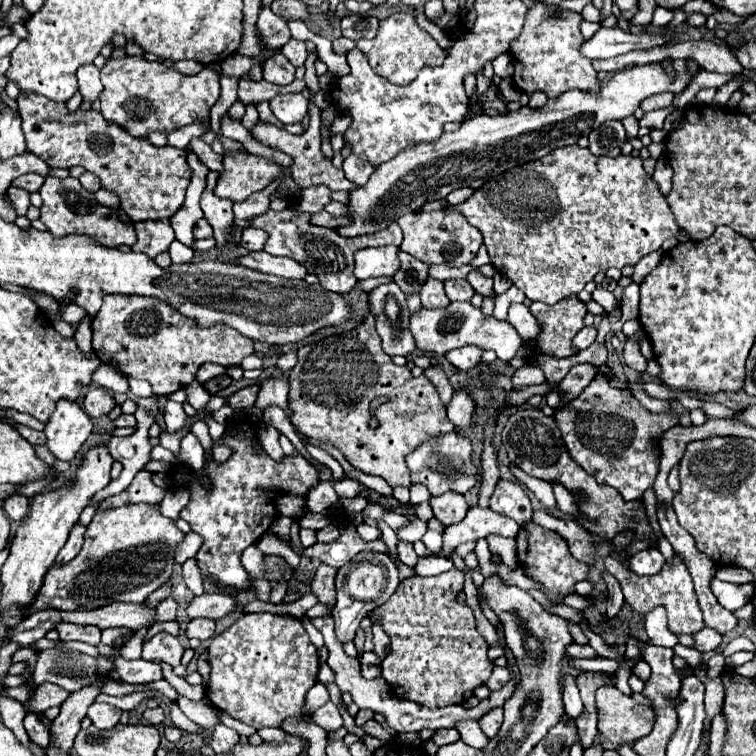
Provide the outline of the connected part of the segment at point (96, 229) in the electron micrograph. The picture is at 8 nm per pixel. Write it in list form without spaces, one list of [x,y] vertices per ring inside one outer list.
[[[47,176],[43,188],[39,190],[43,198],[41,206],[41,222],[47,226],[47,230],[53,236],[69,236],[69,234],[85,234],[95,240],[95,244],[105,246],[105,248],[117,248],[121,244],[133,246],[137,242],[137,234],[133,224],[125,224],[119,218],[119,210],[101,206],[95,200],[93,192],[87,192],[77,178],[53,178]]]

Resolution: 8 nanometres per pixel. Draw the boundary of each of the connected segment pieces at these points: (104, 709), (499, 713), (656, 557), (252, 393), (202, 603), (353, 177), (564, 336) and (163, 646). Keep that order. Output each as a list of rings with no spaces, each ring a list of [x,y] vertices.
[[[95,702],[95,704],[89,706],[87,716],[91,718],[91,722],[93,722],[97,728],[109,730],[109,728],[113,728],[113,726],[119,722],[121,710],[115,708],[115,706],[111,706],[111,704],[97,704],[97,702]]]
[[[493,708],[491,712],[479,718],[479,728],[483,728],[483,734],[487,738],[493,738],[499,732],[501,722],[503,722],[503,708]]]
[[[657,548],[651,550],[641,550],[629,560],[629,570],[639,574],[639,576],[653,576],[657,574],[665,564],[663,554]]]
[[[251,384],[247,388],[241,388],[239,392],[227,396],[227,406],[231,406],[233,410],[247,410],[255,404],[257,392],[259,392],[259,384]]]
[[[217,592],[217,594],[203,594],[203,596],[197,596],[193,598],[193,602],[187,606],[187,616],[193,620],[193,618],[211,618],[211,620],[219,620],[223,618],[225,614],[233,612],[237,608],[237,602],[235,598],[229,594],[223,594],[223,592]]]
[[[349,154],[343,162],[343,172],[347,176],[347,180],[363,186],[369,176],[375,172],[373,164],[367,164],[367,160],[363,160],[363,156],[355,156],[355,154]]]
[[[569,296],[567,300],[559,300],[559,304],[553,304],[553,306],[547,306],[543,302],[531,302],[529,310],[537,318],[537,324],[541,328],[537,338],[529,344],[529,348],[531,348],[529,358],[533,354],[549,354],[549,356],[555,356],[555,358],[569,358],[569,356],[575,356],[579,352],[573,346],[573,338],[581,330],[583,316],[587,314],[587,308],[585,308],[585,304],[579,298]]]
[[[159,632],[149,642],[143,644],[143,660],[179,666],[181,656],[183,656],[183,646],[179,644],[179,640],[175,636],[167,634],[167,632]]]

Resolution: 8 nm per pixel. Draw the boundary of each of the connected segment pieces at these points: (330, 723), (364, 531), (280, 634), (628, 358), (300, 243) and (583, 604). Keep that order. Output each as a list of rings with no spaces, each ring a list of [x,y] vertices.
[[[331,700],[313,713],[312,719],[317,725],[327,730],[327,732],[343,726],[343,718],[339,713],[338,708]]]
[[[362,523],[361,526],[357,526],[357,532],[359,532],[359,536],[361,536],[365,542],[371,542],[371,540],[381,538],[381,530],[379,530],[377,526]]]
[[[259,612],[241,616],[233,626],[229,626],[223,634],[211,640],[209,664],[211,664],[211,680],[207,696],[215,704],[215,708],[259,730],[265,726],[279,726],[287,716],[301,716],[305,694],[317,682],[319,654],[317,648],[311,644],[299,618],[273,612]]]
[[[639,330],[635,336],[625,340],[625,348],[623,348],[623,360],[627,366],[631,366],[633,370],[637,370],[639,374],[645,374],[647,370],[647,360],[643,358],[643,354],[639,352],[639,340],[643,338],[643,330]]]
[[[295,200],[289,202],[289,206],[281,212],[273,212],[273,210],[267,210],[263,216],[257,216],[251,220],[251,226],[255,228],[261,228],[269,234],[269,240],[265,242],[265,250],[269,254],[275,254],[275,256],[289,256],[293,260],[297,260],[299,264],[303,264],[311,274],[319,276],[321,280],[321,286],[325,290],[331,290],[331,292],[339,292],[339,294],[347,294],[355,284],[357,284],[357,278],[353,274],[353,254],[361,248],[369,248],[369,246],[387,246],[387,244],[393,244],[393,246],[401,246],[403,242],[403,234],[401,234],[401,228],[399,224],[391,224],[387,226],[385,230],[377,232],[377,234],[371,234],[371,236],[359,236],[359,238],[353,238],[353,240],[347,240],[343,236],[339,236],[335,230],[331,228],[319,228],[319,226],[313,226],[309,224],[309,214],[297,214],[293,212],[293,206]]]
[[[569,594],[563,598],[562,603],[578,610],[584,610],[591,606],[591,602],[578,594]]]

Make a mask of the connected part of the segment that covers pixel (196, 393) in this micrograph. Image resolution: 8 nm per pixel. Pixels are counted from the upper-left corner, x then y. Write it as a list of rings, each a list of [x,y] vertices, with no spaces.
[[[194,380],[186,388],[187,402],[197,411],[204,412],[207,402],[210,400],[210,394],[204,389],[197,380]]]

